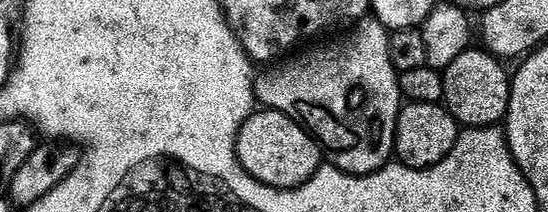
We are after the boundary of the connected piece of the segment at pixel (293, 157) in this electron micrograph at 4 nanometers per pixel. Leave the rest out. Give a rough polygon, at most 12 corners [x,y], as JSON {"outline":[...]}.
{"outline":[[252,112],[233,153],[278,189],[304,185],[321,164],[299,122]]}

